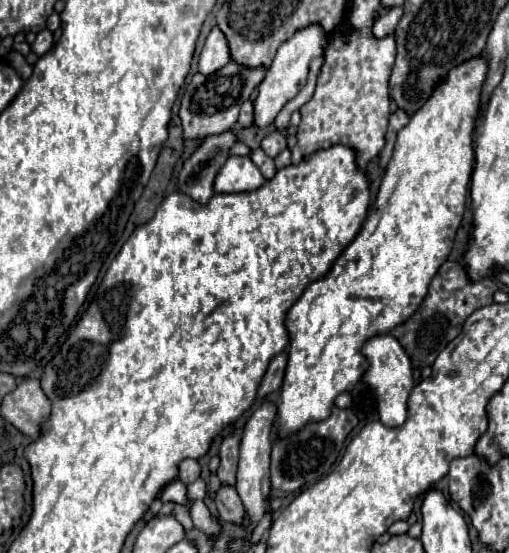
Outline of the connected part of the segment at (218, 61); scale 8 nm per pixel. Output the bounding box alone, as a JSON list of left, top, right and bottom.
[200,26,232,74]

